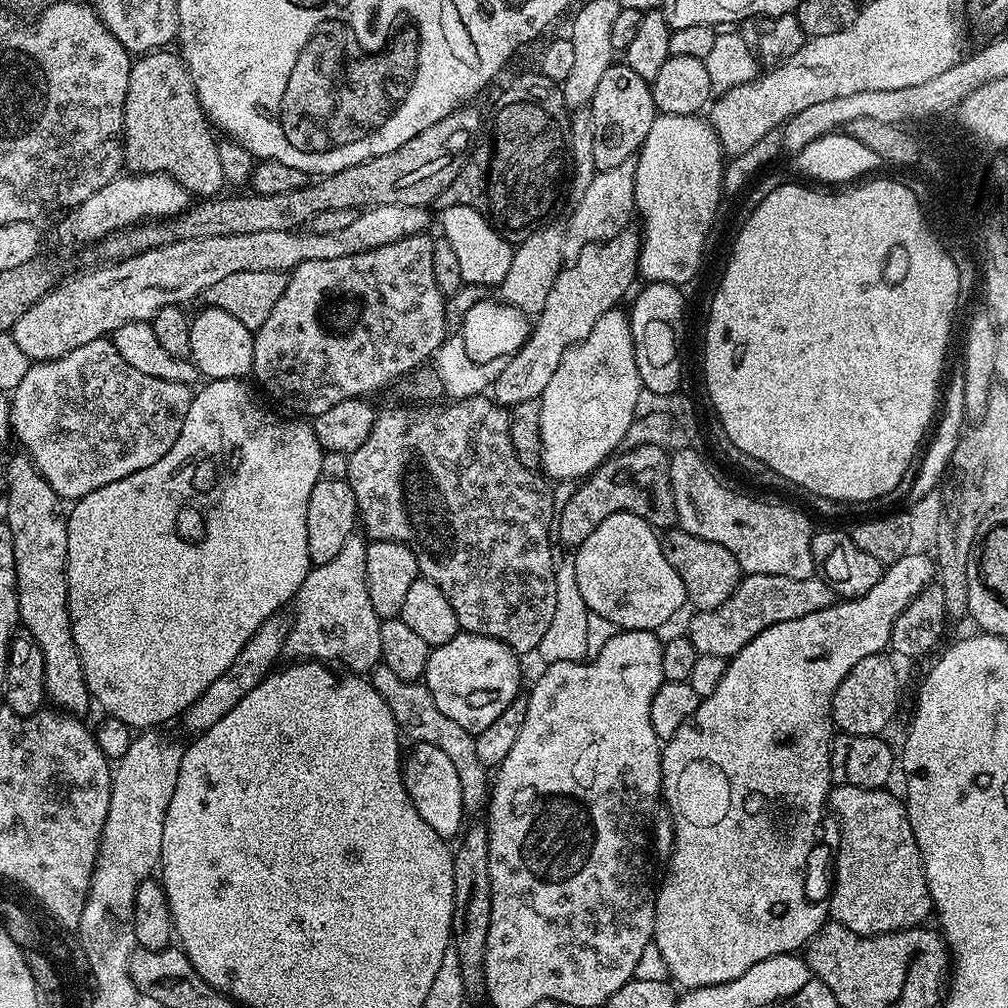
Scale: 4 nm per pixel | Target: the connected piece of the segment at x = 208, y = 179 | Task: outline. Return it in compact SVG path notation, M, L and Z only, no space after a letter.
M157 50L141 55L130 70L130 86L124 107L124 163L129 173L164 173L176 179L196 198L212 198L226 184L218 158L218 140L212 137L213 125L205 116L192 75L175 51Z

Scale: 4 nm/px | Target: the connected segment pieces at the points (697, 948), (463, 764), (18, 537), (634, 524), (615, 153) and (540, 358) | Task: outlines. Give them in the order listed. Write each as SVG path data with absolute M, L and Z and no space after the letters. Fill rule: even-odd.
M917 550L909 551L908 555L898 558L898 562L887 565L884 572L874 585L874 590L866 590L866 594L841 599L833 602L826 610L814 610L814 614L806 614L802 618L790 618L790 622L778 622L762 634L758 634L738 654L731 657L725 666L714 692L701 699L696 713L687 720L664 745L660 754L660 782L662 796L668 800L667 815L672 818L674 842L672 854L667 857L668 873L664 881L659 881L656 894L656 935L654 943L662 950L662 959L668 967L669 977L681 989L709 988L730 982L734 978L742 978L750 966L758 962L766 962L766 958L796 954L807 945L808 940L826 922L826 908L823 903L811 904L808 892L804 889L804 871L808 868L808 859L812 856L812 847L816 844L816 827L826 813L828 793L832 791L832 771L830 770L830 750L834 725L832 723L832 699L846 674L862 658L879 656L889 647L894 630L894 622L898 622L898 614L910 606L918 594L934 580L934 560L931 555L923 556Z
M377 666L372 669L370 679L374 690L386 698L386 706L390 706L390 714L394 714L397 724L400 725L403 735L408 736L410 741L415 743L430 743L431 746L438 746L454 762L455 771L458 773L459 785L462 786L462 802L465 813L483 813L486 803L490 798L490 772L478 762L478 746L473 733L462 730L458 722L446 718L442 710L438 710L430 690L422 682L414 680L403 680L394 674L394 670Z
M19 454L8 464L8 524L6 531L12 535L12 549L16 563L16 593L20 607L19 623L23 631L29 632L38 642L38 650L42 650L44 659L44 677L46 678L45 697L53 709L77 718L83 717L90 705L86 678L82 670L82 658L78 654L78 646L74 642L74 634L70 626L68 613L68 514L66 501L59 496L46 482L46 478L27 454Z
M610 514L610 518L600 523L598 530L594 530L594 534L590 534L590 538L586 538L586 542L582 542L579 548L575 549L574 559L578 574L578 590L586 602L588 611L602 614L602 617L608 618L617 629L633 628L647 632L660 630L680 607L685 607L688 595L686 586L682 586L682 578L678 578L674 566L666 562L666 554L662 554L657 529L646 523L638 514Z
M613 62L606 74L602 74L598 90L594 90L590 111L594 132L594 162L601 172L622 166L622 162L633 159L644 145L646 134L650 134L650 126L658 115L651 83L638 78L638 74L634 74L634 70L630 70L630 66L623 62Z
M632 231L619 232L614 239L602 244L588 244L575 253L576 261L572 268L561 267L554 286L550 286L546 306L531 325L528 340L511 355L505 363L509 364L497 374L496 380L494 376L491 381L491 399L498 404L515 406L539 398L546 390L546 382L554 378L554 370L558 370L566 350L586 338L586 334L594 330L594 322L598 322L602 314L621 303L620 299L627 294L632 279L637 279L640 267L642 236L639 231Z

